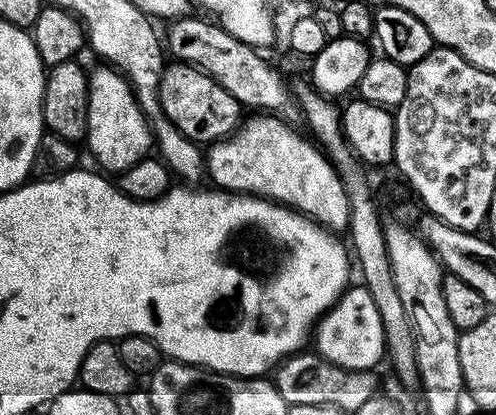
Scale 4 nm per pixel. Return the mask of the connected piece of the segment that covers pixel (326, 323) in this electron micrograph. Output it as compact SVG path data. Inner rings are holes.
M364 285L350 286L341 298L321 316L315 327L316 354L324 362L344 371L373 371L381 358L386 358L385 326L375 309L375 301Z

